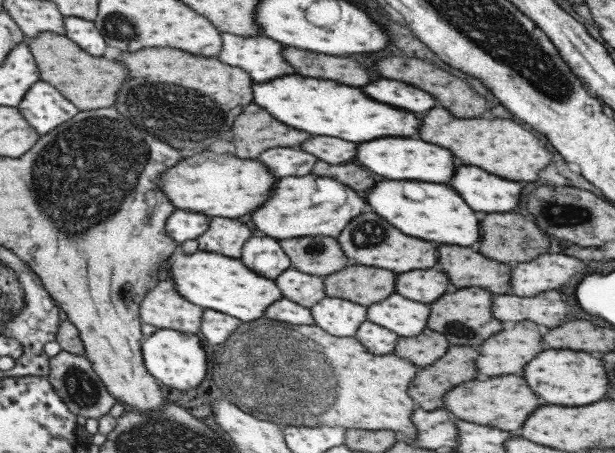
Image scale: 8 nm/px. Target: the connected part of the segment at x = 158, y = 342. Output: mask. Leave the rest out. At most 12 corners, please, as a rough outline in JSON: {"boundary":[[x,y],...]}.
{"boundary":[[157,328],[143,338],[147,373],[179,391],[207,373],[198,334]]}

